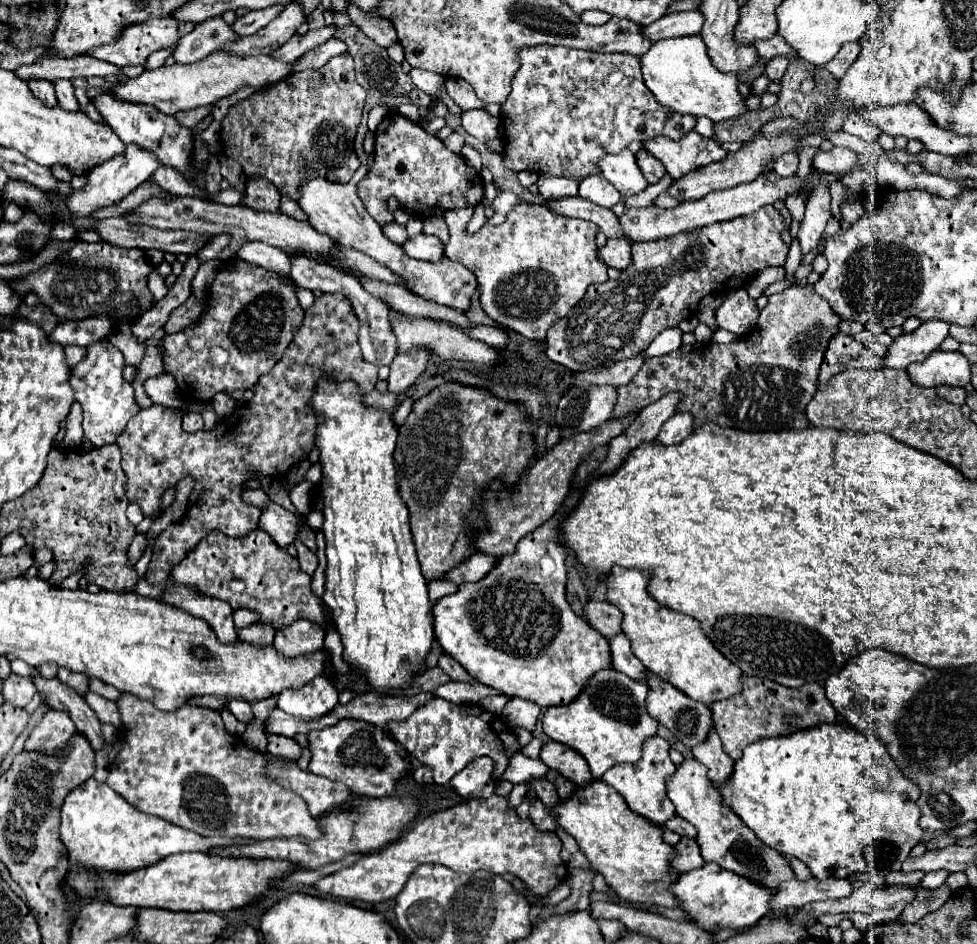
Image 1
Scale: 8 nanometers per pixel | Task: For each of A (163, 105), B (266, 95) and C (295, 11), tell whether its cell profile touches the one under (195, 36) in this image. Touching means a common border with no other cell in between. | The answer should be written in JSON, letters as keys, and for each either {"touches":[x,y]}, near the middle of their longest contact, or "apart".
{"A":{"touches":[198,60]},"B":"apart","C":{"touches":[231,43]}}

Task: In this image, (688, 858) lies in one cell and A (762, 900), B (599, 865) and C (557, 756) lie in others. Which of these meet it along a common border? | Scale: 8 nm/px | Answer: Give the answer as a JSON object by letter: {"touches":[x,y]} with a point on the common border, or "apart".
{"A":{"touches":[694,869]},"B":{"touches":[675,859]},"C":"apart"}

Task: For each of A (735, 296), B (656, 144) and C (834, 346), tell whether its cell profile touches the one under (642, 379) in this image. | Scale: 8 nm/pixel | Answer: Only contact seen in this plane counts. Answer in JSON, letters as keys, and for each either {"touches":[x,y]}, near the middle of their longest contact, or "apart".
{"A":{"touches":[754,325]},"B":"apart","C":{"touches":[824,353]}}

